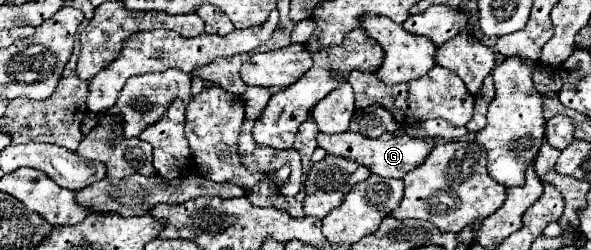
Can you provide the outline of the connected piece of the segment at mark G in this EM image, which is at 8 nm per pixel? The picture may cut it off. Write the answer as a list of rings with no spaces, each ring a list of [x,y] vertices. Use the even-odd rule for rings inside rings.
[[[344,132],[344,134],[318,134],[316,136],[318,146],[324,148],[328,154],[336,154],[336,156],[346,156],[352,160],[358,160],[362,166],[368,166],[374,174],[382,176],[382,178],[404,178],[410,170],[414,170],[416,166],[420,166],[426,156],[432,152],[434,148],[434,138],[412,138],[412,136],[396,136],[396,134],[382,134],[380,138],[366,138],[362,134],[354,134],[354,132]]]

